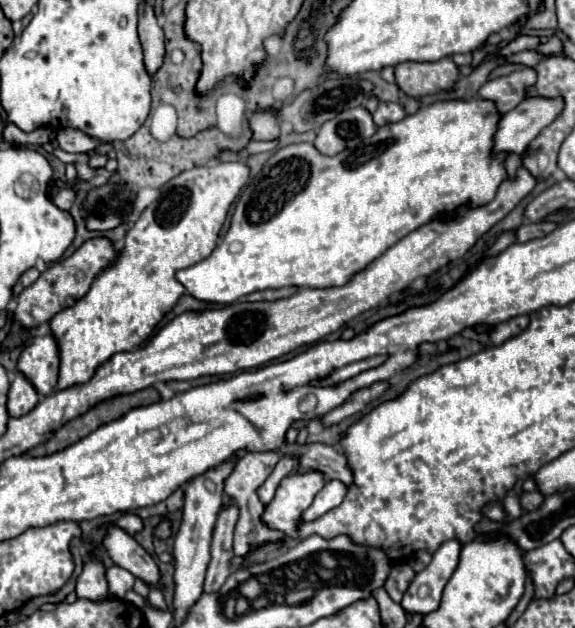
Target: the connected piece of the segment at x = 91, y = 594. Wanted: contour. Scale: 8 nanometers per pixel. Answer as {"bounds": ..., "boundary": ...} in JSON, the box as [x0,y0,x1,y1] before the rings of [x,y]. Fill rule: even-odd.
{"bounds":[76,561,108,601],"boundary":[[[86,561],[82,575],[76,583],[76,595],[88,601],[104,601],[108,599],[108,581],[104,577],[102,561]]]}

